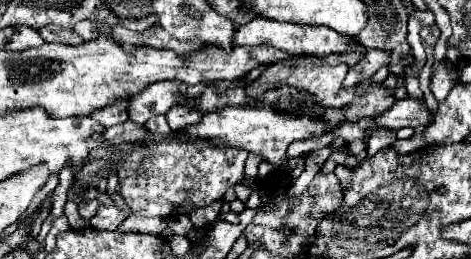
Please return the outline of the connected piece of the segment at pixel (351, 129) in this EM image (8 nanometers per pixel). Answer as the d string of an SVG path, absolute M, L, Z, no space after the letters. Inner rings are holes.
M340 126L336 138L344 138L344 140L356 140L356 138L366 138L366 132L360 126Z

